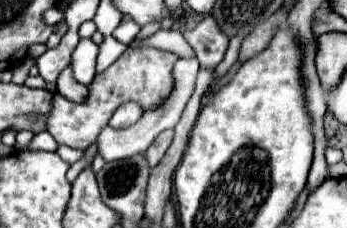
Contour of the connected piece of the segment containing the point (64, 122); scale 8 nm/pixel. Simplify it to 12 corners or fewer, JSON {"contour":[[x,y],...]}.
{"contour":[[129,47],[77,105],[53,95],[47,131],[87,149],[113,111],[171,93],[175,55]]}

